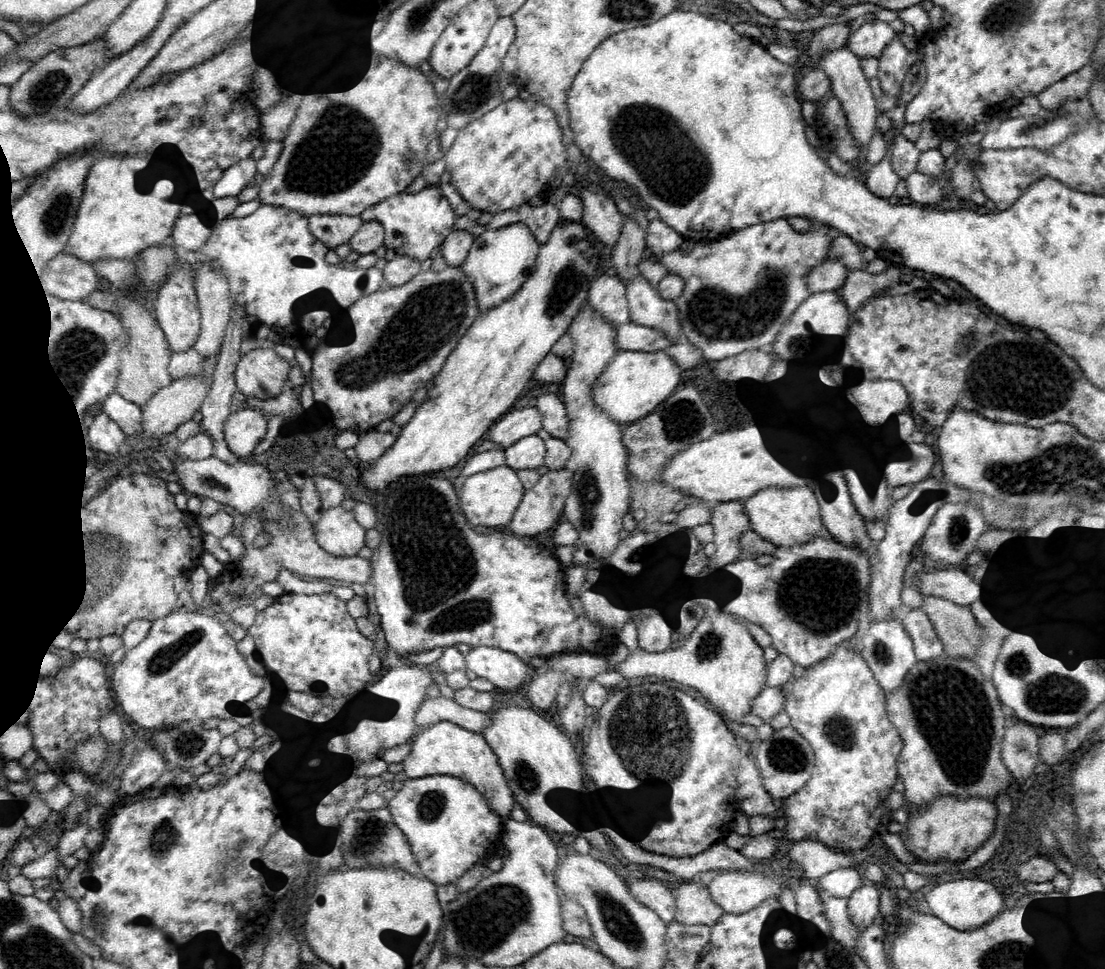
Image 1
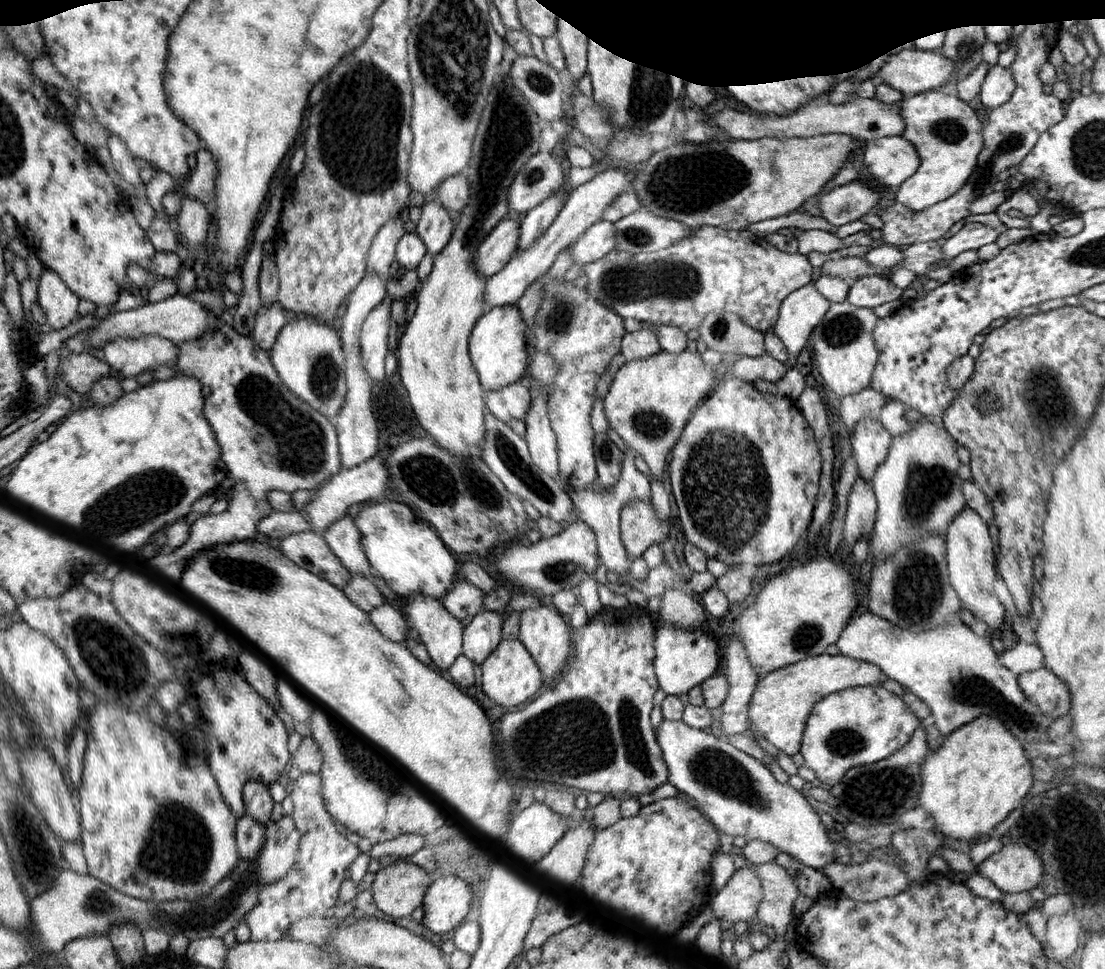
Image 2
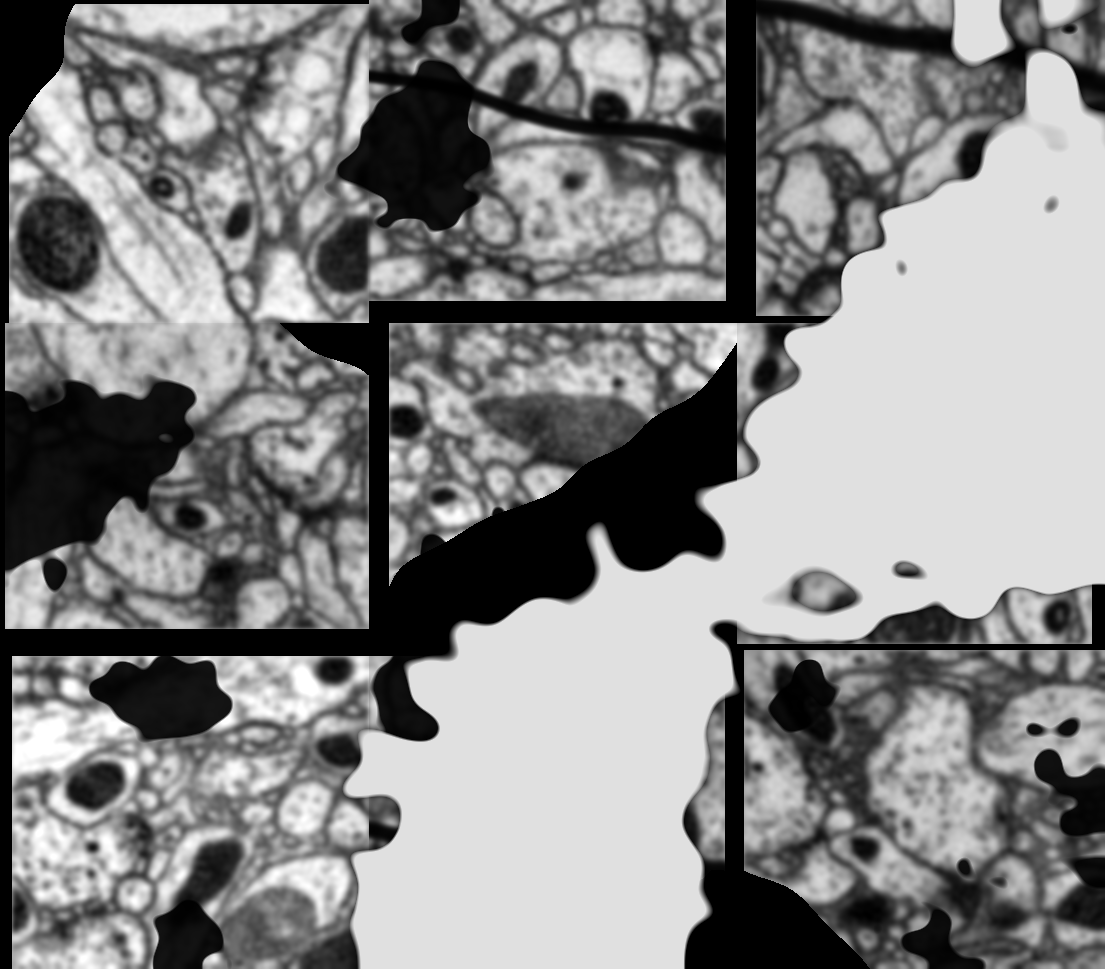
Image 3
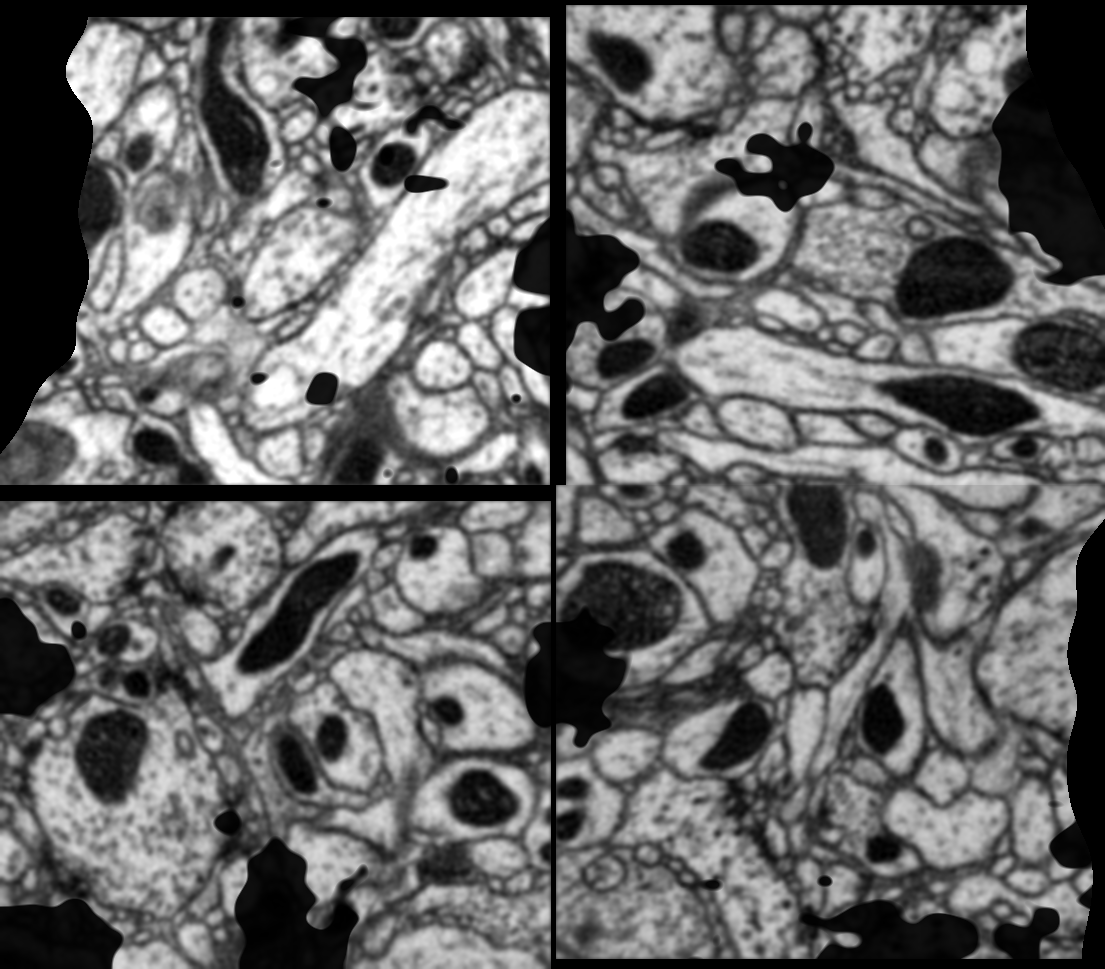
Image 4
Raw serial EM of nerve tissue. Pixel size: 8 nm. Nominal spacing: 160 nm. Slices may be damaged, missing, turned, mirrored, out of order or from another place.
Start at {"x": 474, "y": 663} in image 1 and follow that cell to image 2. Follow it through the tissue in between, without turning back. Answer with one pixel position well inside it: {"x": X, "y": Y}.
{"x": 683, "y": 659}

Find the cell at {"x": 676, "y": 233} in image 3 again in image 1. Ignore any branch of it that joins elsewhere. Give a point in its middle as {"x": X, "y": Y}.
{"x": 339, "y": 534}

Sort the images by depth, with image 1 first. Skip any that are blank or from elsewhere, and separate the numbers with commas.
1, 2, 4, 3

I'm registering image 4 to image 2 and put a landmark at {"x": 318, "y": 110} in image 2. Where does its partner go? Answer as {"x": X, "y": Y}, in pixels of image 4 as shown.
{"x": 976, "y": 238}

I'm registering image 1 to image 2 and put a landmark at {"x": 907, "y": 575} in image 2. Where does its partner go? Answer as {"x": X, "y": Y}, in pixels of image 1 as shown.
{"x": 578, "y": 901}

